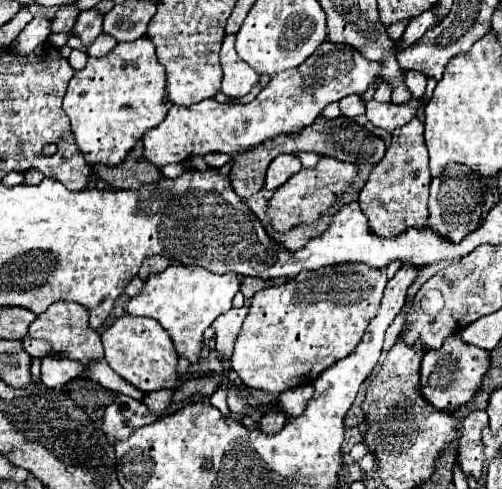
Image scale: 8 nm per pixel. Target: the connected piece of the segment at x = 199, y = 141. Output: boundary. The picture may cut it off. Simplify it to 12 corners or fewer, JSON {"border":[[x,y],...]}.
{"border":[[322,42],[247,104],[172,106],[144,134],[158,168],[232,157],[364,94],[378,62]]}

